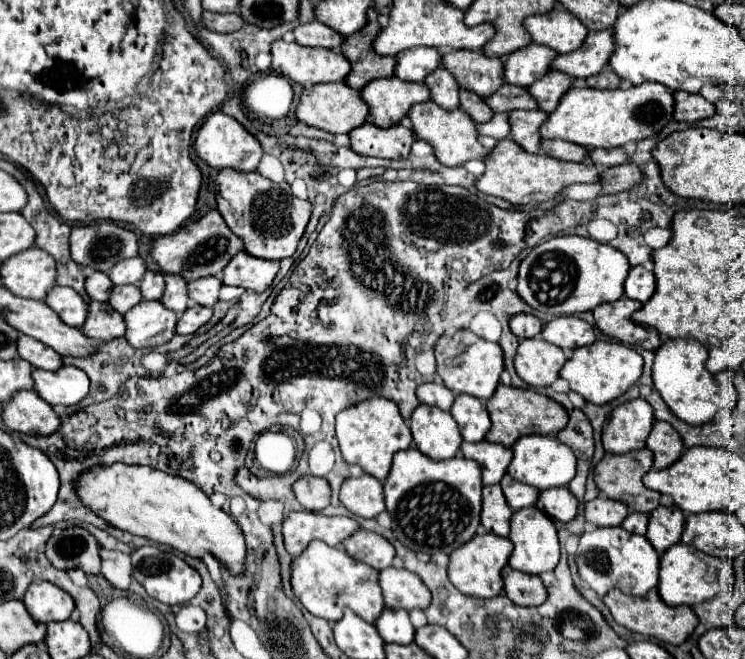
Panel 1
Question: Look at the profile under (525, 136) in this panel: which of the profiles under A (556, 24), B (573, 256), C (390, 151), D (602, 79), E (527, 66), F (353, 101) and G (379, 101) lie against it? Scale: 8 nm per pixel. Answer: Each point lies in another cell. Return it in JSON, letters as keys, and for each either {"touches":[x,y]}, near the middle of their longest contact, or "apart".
{"A":"apart","B":"apart","C":"apart","D":"apart","E":"apart","F":"apart","G":"apart"}

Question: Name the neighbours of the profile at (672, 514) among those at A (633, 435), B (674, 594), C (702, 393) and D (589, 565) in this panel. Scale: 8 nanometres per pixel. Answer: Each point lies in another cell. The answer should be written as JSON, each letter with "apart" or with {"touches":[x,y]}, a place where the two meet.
{"A":"apart","B":{"touches":[670,546]},"C":"apart","D":{"touches":[652,545]}}

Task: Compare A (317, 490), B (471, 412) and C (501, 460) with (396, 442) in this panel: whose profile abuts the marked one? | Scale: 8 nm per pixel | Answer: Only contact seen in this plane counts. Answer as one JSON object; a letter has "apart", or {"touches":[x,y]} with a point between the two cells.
{"A":"apart","B":"apart","C":"apart"}

